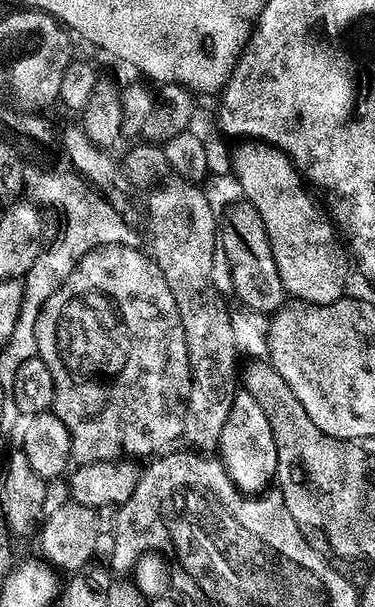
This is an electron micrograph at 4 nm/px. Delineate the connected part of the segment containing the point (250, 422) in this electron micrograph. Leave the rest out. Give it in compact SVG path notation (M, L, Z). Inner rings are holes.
M238 390L234 394L231 414L227 414L227 422L223 422L223 434L217 447L222 466L240 492L260 494L274 483L277 475L275 438L271 438L267 414L263 414L263 408L255 402L255 398L251 398L249 392Z

